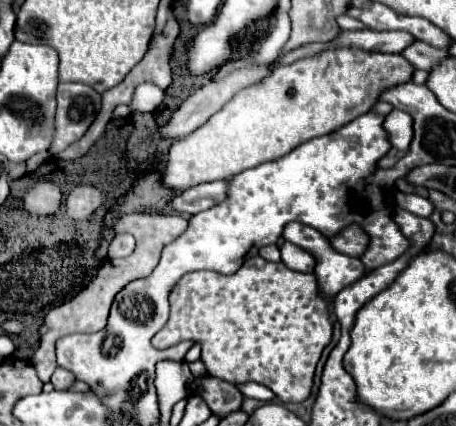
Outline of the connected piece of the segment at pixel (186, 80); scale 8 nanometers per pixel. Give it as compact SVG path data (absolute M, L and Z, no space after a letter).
M178 18L180 26L182 26L182 32L174 44L174 54L172 54L172 60L170 60L170 66L172 66L172 84L168 90L164 90L164 102L158 106L156 110L156 122L158 126L164 126L168 124L168 120L172 118L172 114L176 112L176 108L196 90L200 88L202 84L206 84L214 72L208 72L204 76L192 76L188 72L188 48L192 44L192 36L196 36L196 32L200 28L192 26L188 22L188 18Z

